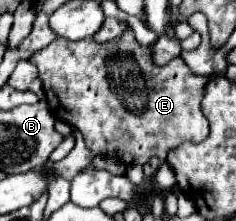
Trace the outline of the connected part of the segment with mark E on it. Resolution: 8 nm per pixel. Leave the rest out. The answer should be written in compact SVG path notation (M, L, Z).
M127 28L119 38L103 44L93 38L77 42L55 38L55 42L35 52L31 56L31 62L39 68L39 78L43 82L51 114L55 114L57 120L67 122L71 128L79 130L93 154L115 152L127 166L143 166L151 156L165 160L167 152L181 142L203 142L209 134L209 122L201 112L201 100L209 78L193 74L183 58L173 58L169 64L157 66L151 56L151 46L141 46L131 28Z

